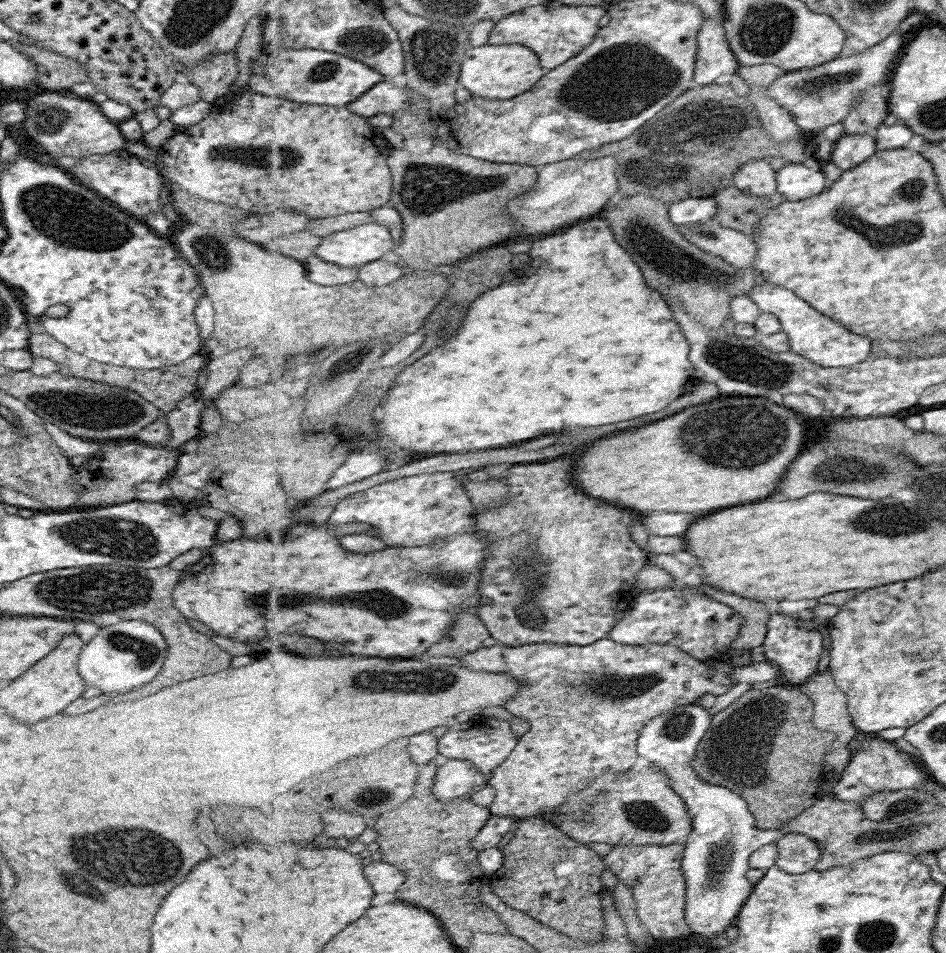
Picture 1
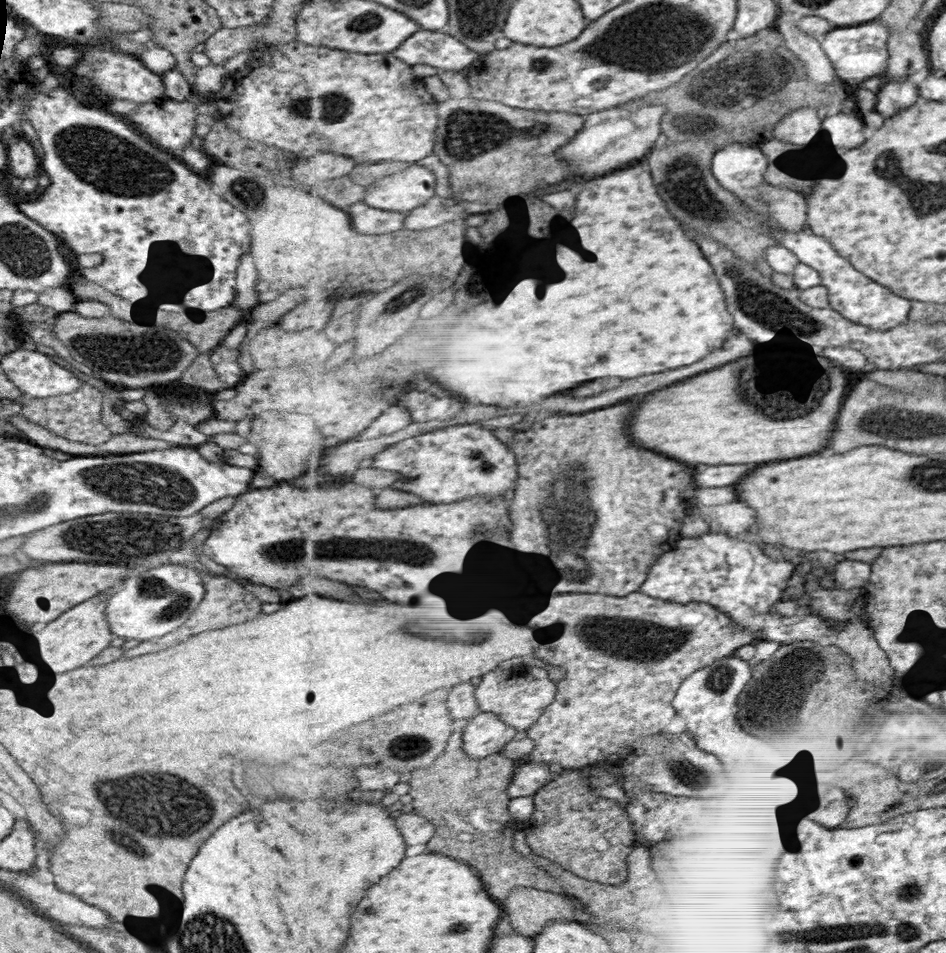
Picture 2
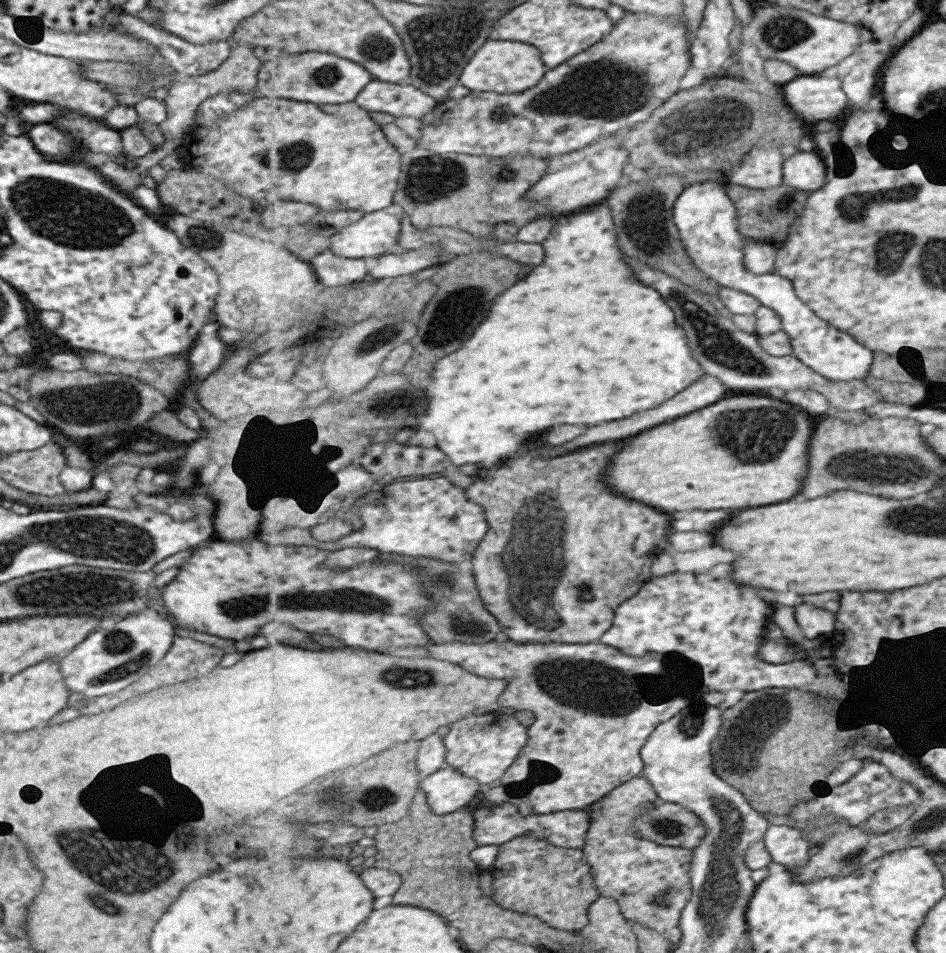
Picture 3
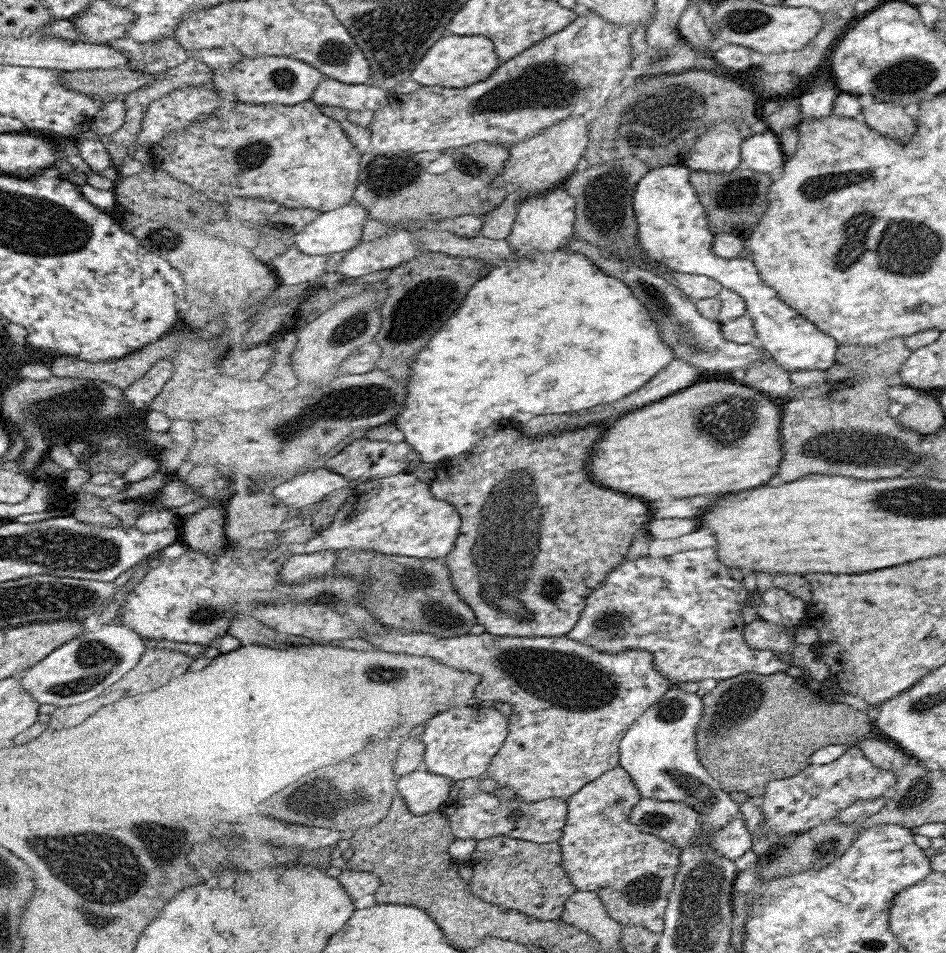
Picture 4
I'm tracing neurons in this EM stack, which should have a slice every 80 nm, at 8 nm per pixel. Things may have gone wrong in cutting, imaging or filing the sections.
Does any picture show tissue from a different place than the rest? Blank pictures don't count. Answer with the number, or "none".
none

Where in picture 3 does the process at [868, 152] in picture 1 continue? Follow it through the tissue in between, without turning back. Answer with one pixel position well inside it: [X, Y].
[861, 130]

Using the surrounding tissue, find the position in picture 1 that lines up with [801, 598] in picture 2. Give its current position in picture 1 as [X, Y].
[765, 644]

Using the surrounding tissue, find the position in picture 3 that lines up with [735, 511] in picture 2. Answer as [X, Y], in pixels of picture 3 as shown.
[698, 558]

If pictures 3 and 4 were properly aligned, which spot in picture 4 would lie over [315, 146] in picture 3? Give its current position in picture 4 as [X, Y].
[270, 148]

